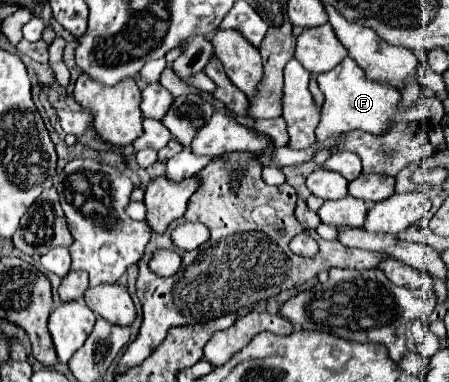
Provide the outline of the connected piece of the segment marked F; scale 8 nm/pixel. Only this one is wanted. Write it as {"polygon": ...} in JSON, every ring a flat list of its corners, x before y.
{"polygon":[[345,57,331,71,317,75,317,83,325,95,325,103,321,109,321,121,315,129,315,135,319,141,331,135,337,135,339,131,353,131,353,129,361,129,373,135,383,133,387,127,387,121,395,115,395,105,401,99,399,91,365,79,363,71,351,57]]}

